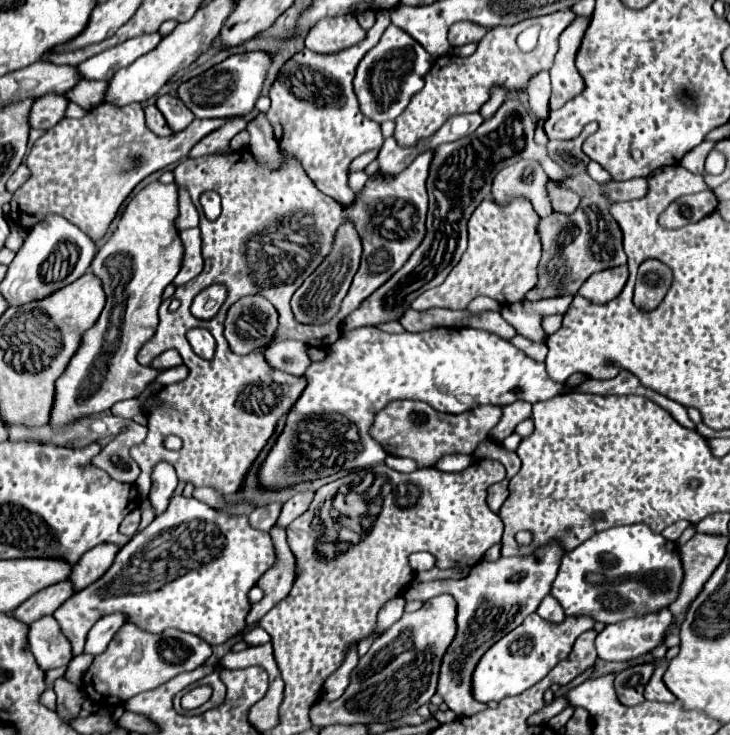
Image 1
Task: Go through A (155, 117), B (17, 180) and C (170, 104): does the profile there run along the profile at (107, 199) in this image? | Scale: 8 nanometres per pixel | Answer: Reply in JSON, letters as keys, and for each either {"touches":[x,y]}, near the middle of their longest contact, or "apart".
{"A":{"touches":[151,130]},"B":{"touches":[28,177]},"C":{"touches":[186,127]}}

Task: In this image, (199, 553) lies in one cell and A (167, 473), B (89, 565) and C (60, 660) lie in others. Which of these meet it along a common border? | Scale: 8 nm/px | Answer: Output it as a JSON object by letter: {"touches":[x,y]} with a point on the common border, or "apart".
{"A":{"touches":[166,507]},"B":{"touches":[101,576]},"C":{"touches":[63,634]}}

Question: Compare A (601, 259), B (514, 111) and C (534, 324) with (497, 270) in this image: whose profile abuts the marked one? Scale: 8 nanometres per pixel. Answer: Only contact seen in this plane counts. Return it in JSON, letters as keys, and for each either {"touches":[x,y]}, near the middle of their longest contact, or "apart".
{"A":{"touches":[541,241]},"B":{"touches":[459,258]},"C":{"touches":[512,302]}}

